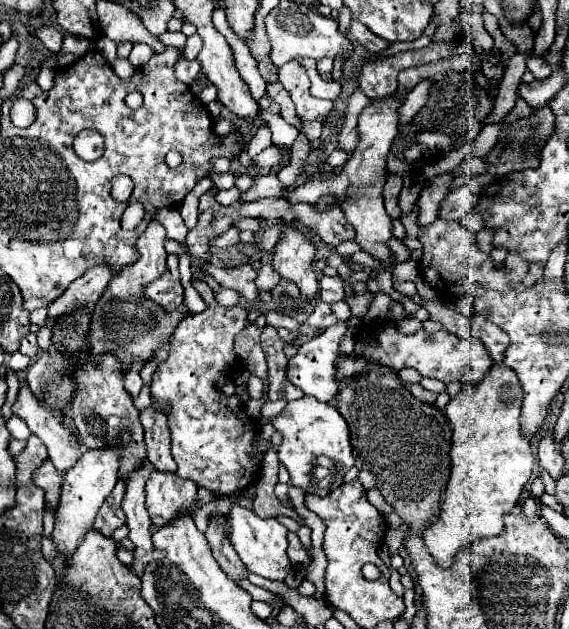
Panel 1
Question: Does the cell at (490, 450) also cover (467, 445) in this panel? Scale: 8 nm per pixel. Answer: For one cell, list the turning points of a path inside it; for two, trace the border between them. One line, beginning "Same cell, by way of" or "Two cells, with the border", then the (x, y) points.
Same cell, by way of (478, 445)

